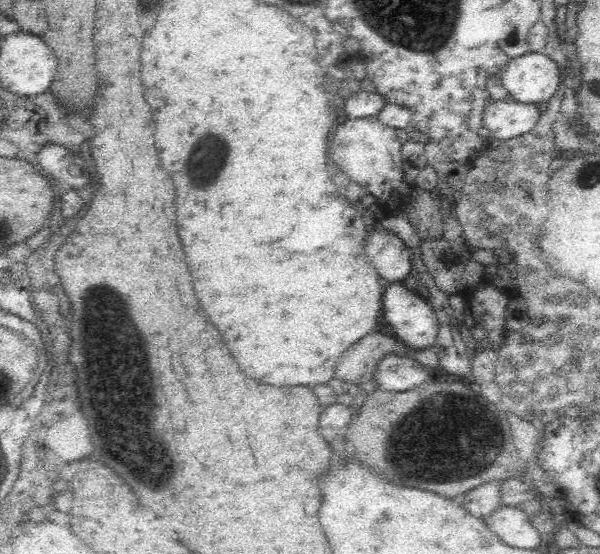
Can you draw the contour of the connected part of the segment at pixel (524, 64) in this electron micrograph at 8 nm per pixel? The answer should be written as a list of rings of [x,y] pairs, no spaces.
[[[528,52],[509,60],[501,74],[502,85],[509,93],[509,100],[542,107],[558,89],[558,64],[542,53]]]

